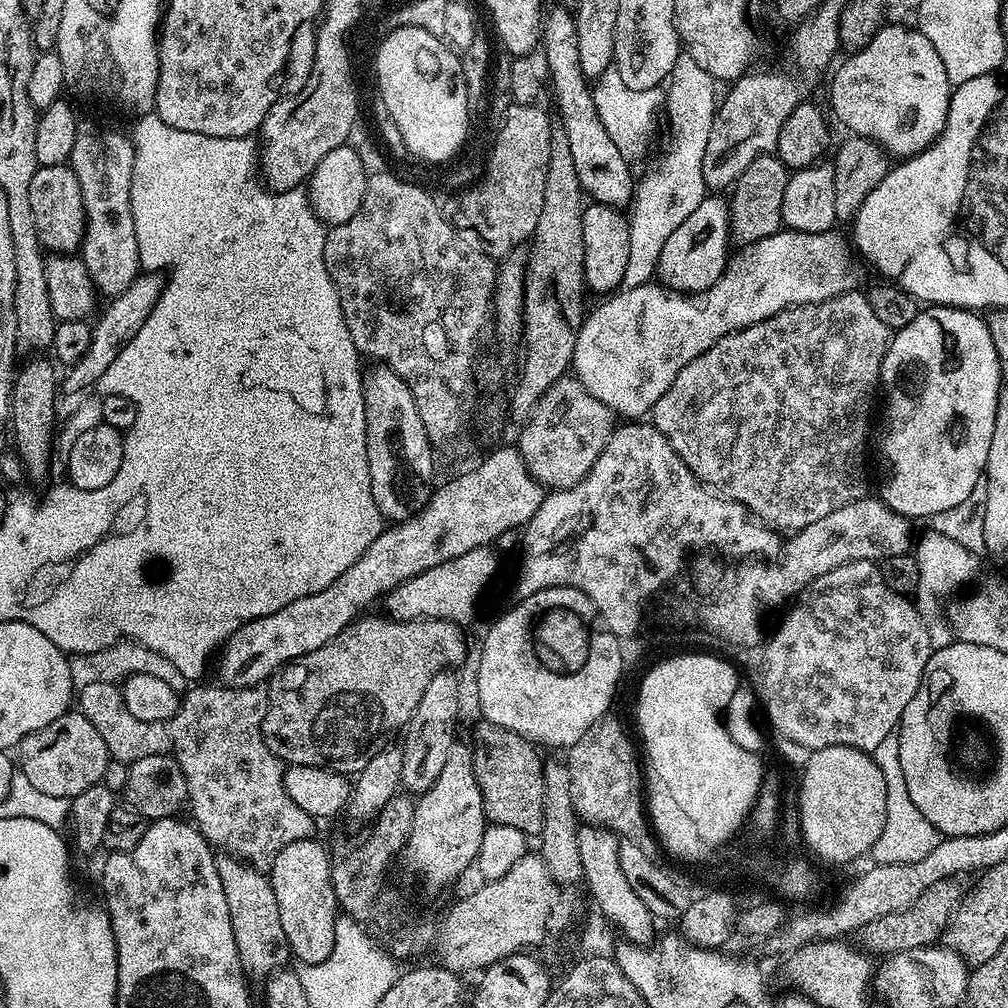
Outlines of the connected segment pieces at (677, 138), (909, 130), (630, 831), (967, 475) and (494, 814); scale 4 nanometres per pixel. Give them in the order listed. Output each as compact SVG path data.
M682 52L675 60L675 66L668 79L666 88L665 111L668 110L668 120L672 126L674 142L667 154L664 164L652 171L642 182L635 187L635 197L632 204L634 214L629 219L628 241L630 242L630 258L627 259L626 274L623 285L636 288L638 285L649 283L657 273L660 264L662 248L665 246L678 228L698 208L704 197L708 194L708 187L704 176L704 154L706 142L709 141L710 130L715 124L715 114L718 107L718 96L716 100L716 80L706 70L702 70L696 64L691 53Z
M903 23L889 24L881 27L880 32L868 45L865 46L864 52L856 52L840 69L836 72L836 85L832 88L832 96L836 100L848 100L848 124L853 129L851 130L855 135L863 136L869 141L875 142L889 157L895 158L911 158L931 148L936 143L936 139L942 135L946 122L948 121L948 107L952 101L952 93L954 91L953 85L948 83L948 75L942 66L942 58L938 54L938 50L934 50L934 46L919 30L915 27L904 28Z
M609 714L605 716L603 720L599 720L594 726L590 726L590 730L586 730L586 734L582 734L582 738L578 738L578 742L567 749L566 755L568 755L568 757L566 757L566 763L570 770L570 798L574 802L574 810L576 811L577 817L579 817L585 825L595 826L600 830L607 830L617 837L634 842L634 846L638 846L638 850L642 850L642 854L646 854L646 858L659 861L661 859L660 856L662 856L662 849L654 835L653 829L650 827L649 817L646 815L646 796L642 791L642 784L640 788L640 768L636 765L636 752L632 749L631 738L624 733L623 726L615 720L614 716L615 715Z
M928 306L895 335L895 351L897 348L908 363L908 373L904 376L904 392L908 396L889 398L884 408L884 441L880 448L888 459L889 472L882 499L899 516L933 518L939 512L946 512L965 501L985 475L1002 387L1002 359L987 323L976 316L979 315L967 308Z
M481 719L472 732L470 747L476 781L482 794L484 815L492 824L514 826L529 837L540 836L544 825L544 766L537 745L489 720Z

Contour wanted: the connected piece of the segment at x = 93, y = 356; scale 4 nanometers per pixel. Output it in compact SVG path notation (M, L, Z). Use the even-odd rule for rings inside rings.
M148 270L137 276L125 292L111 301L112 304L104 312L104 317L91 331L91 340L87 347L79 353L80 361L73 366L68 372L68 377L63 377L62 388L68 392L80 392L83 388L99 385L100 380L110 362L114 362L114 358L118 358L118 354L124 346L130 342L130 338L134 338L134 334L138 334L138 330L142 330L142 326L146 322L146 318L150 318L150 314L154 310L154 306L158 302L158 298L164 292L166 283L163 275L157 274L155 271Z

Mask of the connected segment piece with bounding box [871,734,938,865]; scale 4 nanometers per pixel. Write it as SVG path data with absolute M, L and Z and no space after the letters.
M895 734L878 742L874 759L886 782L886 822L878 842L871 850L871 855L876 856L874 860L877 865L918 862L934 850L938 842L938 833L926 818L926 814L922 814L922 810L914 806L910 790L906 790L906 777L902 774L902 758L898 758L898 738Z

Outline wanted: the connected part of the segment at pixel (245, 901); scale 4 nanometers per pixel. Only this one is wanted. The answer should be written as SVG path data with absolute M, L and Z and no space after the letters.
M231 854L217 855L216 865L226 890L241 965L249 969L252 967L256 972L275 973L281 966L287 965L284 963L290 960L290 952L286 947L288 939L282 930L278 898L274 898L271 879L261 869L253 868L251 864Z

